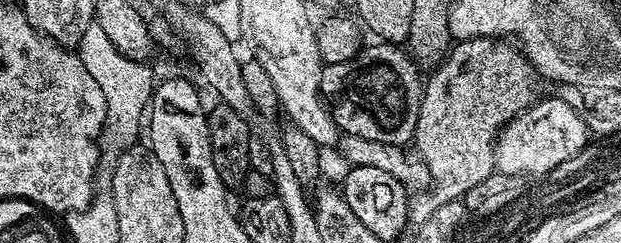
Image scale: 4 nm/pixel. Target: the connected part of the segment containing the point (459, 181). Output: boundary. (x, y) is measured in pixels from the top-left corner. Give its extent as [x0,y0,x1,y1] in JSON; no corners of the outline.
[407,37,540,227]

